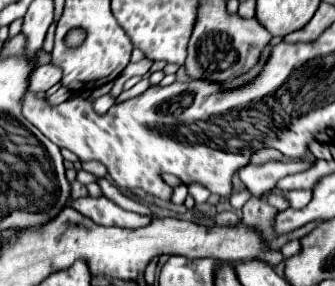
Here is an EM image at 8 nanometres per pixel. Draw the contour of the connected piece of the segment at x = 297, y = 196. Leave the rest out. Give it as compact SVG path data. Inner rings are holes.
M276 189L274 193L282 195L290 203L292 209L302 209L312 199L312 191L282 191L282 189Z

